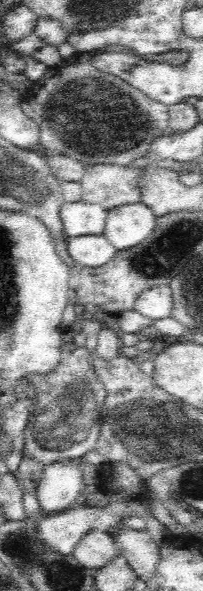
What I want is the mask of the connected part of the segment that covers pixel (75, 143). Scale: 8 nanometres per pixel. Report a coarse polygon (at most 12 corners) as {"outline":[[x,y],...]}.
{"outline":[[75,52],[21,95],[46,157],[129,166],[168,106]]}

